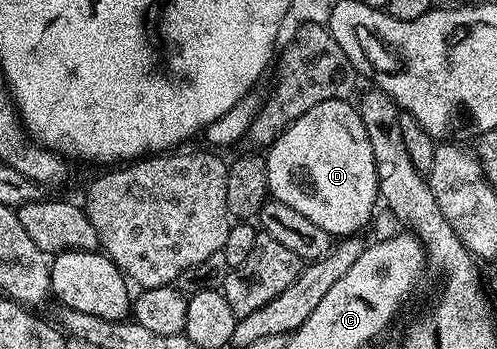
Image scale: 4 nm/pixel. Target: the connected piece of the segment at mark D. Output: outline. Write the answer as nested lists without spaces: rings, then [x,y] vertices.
[[[349,100],[321,101],[316,107],[304,111],[269,146],[266,158],[268,193],[273,200],[300,211],[305,218],[322,227],[334,239],[357,234],[371,224],[380,194],[376,179],[376,163],[372,159],[372,147],[368,144],[368,131],[360,119],[357,108]]]

